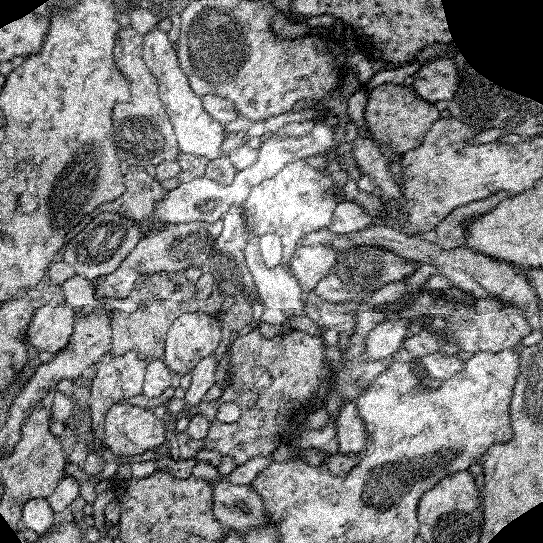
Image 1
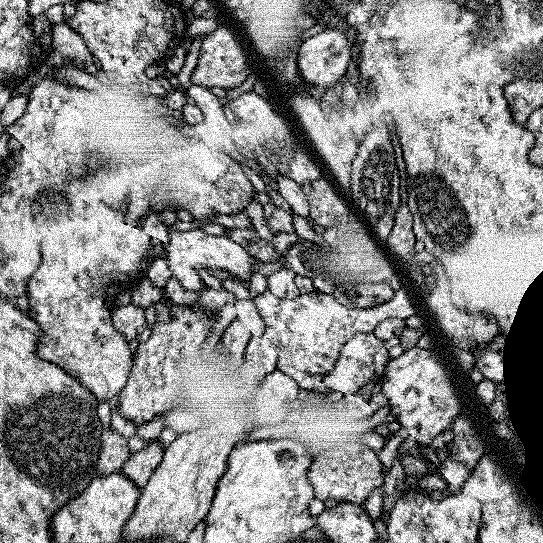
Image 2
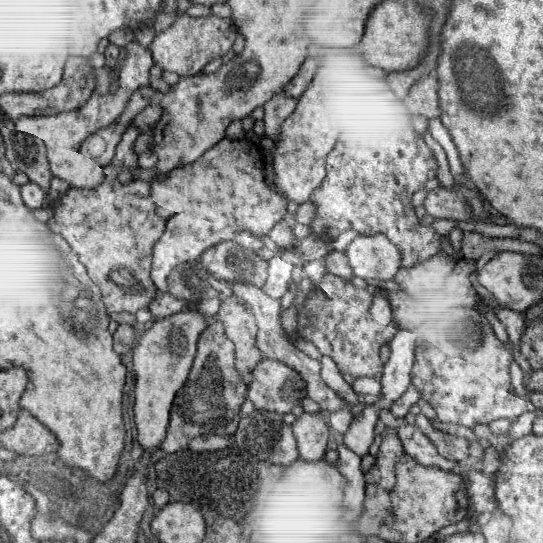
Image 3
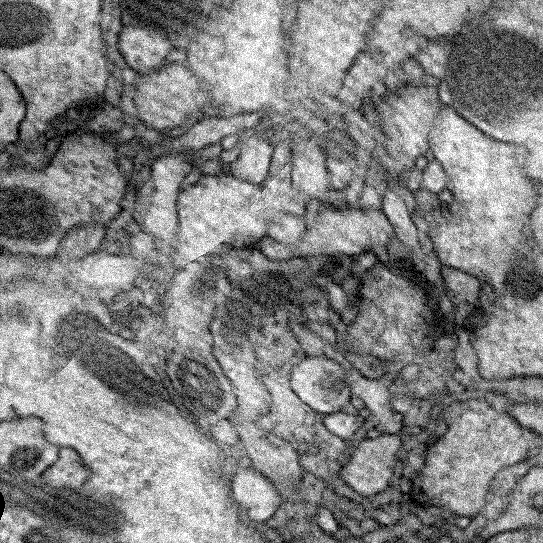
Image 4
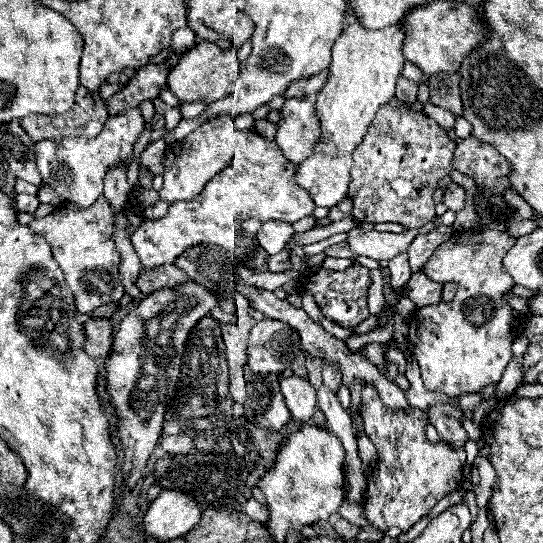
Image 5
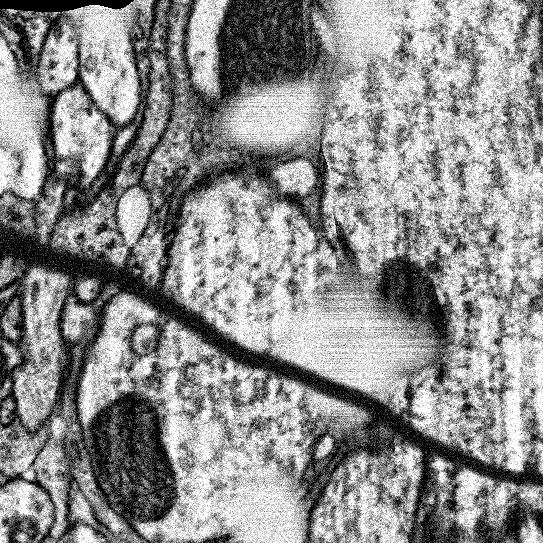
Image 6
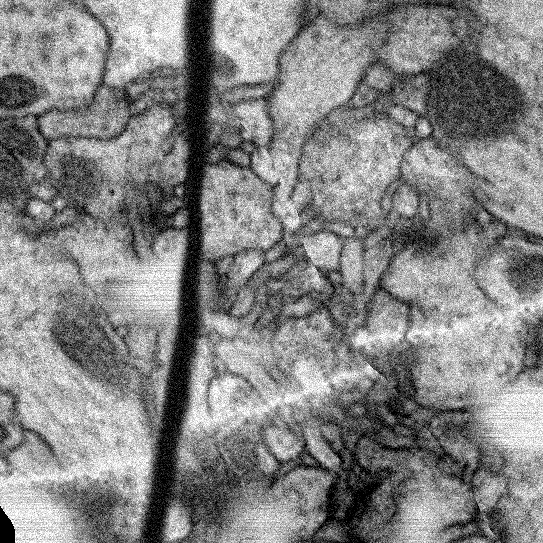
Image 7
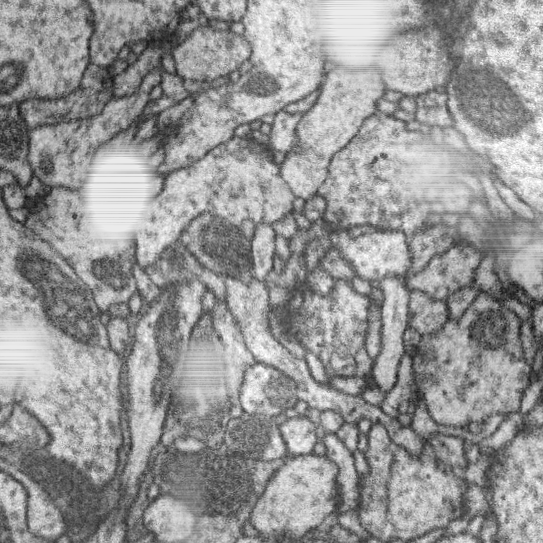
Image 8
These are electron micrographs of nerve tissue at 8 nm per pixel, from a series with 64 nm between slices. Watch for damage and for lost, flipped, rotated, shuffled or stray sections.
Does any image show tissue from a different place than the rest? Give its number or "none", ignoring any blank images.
6

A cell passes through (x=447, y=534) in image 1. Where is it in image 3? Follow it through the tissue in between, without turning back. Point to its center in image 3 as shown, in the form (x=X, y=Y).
(x=517, y=282)

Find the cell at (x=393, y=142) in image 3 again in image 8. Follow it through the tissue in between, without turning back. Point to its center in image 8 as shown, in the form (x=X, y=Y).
(x=378, y=175)

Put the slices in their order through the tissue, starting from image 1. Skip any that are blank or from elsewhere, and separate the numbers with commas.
1, 4, 2, 7, 5, 8, 3

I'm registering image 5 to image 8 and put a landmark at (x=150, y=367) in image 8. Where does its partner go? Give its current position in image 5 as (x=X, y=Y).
(x=131, y=369)

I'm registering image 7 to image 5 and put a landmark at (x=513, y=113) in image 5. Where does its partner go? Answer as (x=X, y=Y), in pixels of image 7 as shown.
(x=477, y=113)

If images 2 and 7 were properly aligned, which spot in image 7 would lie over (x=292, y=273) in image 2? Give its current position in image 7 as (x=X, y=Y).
(x=238, y=276)

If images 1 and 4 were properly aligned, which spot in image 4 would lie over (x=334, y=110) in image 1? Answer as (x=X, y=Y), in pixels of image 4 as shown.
(x=143, y=150)

